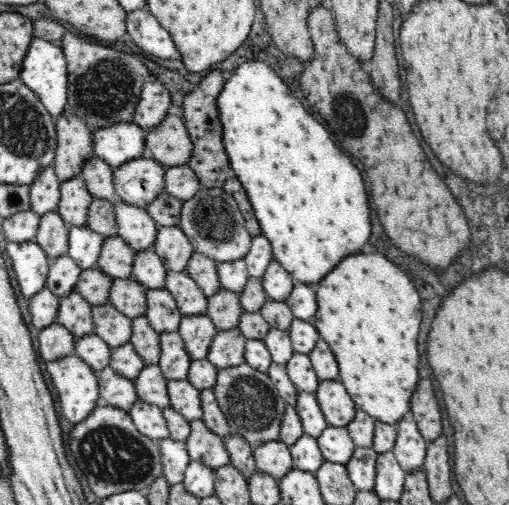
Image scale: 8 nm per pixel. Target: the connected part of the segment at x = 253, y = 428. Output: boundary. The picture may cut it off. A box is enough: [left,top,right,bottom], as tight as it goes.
[213,362,287,448]

